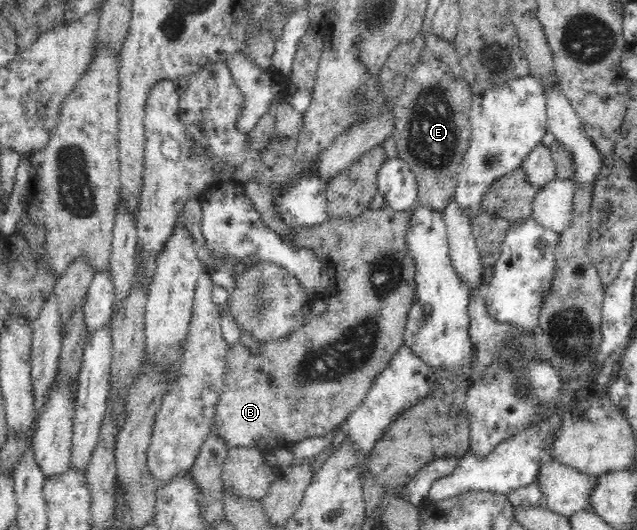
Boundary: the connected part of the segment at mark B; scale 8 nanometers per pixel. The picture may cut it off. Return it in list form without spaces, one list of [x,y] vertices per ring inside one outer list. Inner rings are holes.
[[[249,181],[243,184],[245,193],[255,208],[261,213],[263,222],[271,227],[275,232],[279,233],[284,239],[292,241],[294,246],[302,246],[306,249],[313,249],[317,258],[326,265],[332,274],[332,287],[325,296],[328,303],[327,312],[321,314],[321,316],[310,316],[305,324],[299,327],[291,336],[283,338],[283,340],[274,340],[267,343],[267,348],[263,348],[259,354],[250,354],[252,351],[248,350],[241,341],[237,342],[237,346],[231,346],[227,352],[227,365],[226,365],[226,377],[223,385],[223,392],[220,394],[214,423],[216,426],[216,432],[222,440],[225,440],[227,446],[230,447],[253,447],[259,448],[259,450],[267,450],[273,446],[279,446],[282,449],[291,449],[295,443],[299,443],[305,439],[311,437],[323,437],[331,430],[337,428],[337,426],[345,425],[349,415],[363,402],[364,396],[367,394],[368,388],[373,384],[374,378],[383,372],[383,368],[389,366],[393,354],[399,350],[404,343],[404,332],[407,322],[407,314],[409,314],[409,307],[412,306],[413,300],[415,300],[415,263],[412,259],[412,254],[407,250],[407,241],[405,231],[408,229],[408,222],[410,221],[410,210],[395,212],[387,206],[383,206],[379,209],[367,209],[362,212],[357,218],[354,219],[337,219],[335,217],[327,217],[325,222],[320,225],[309,225],[305,227],[289,227],[285,225],[285,222],[281,220],[277,209],[274,207],[273,191],[270,185],[265,183]]]

